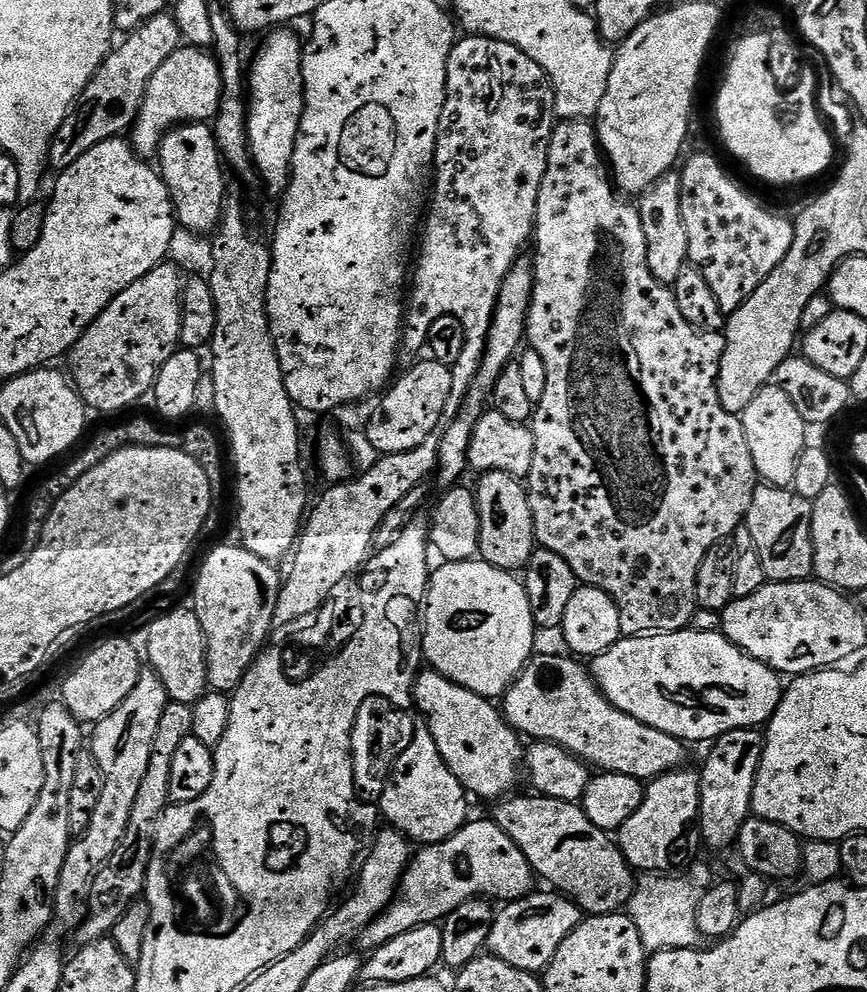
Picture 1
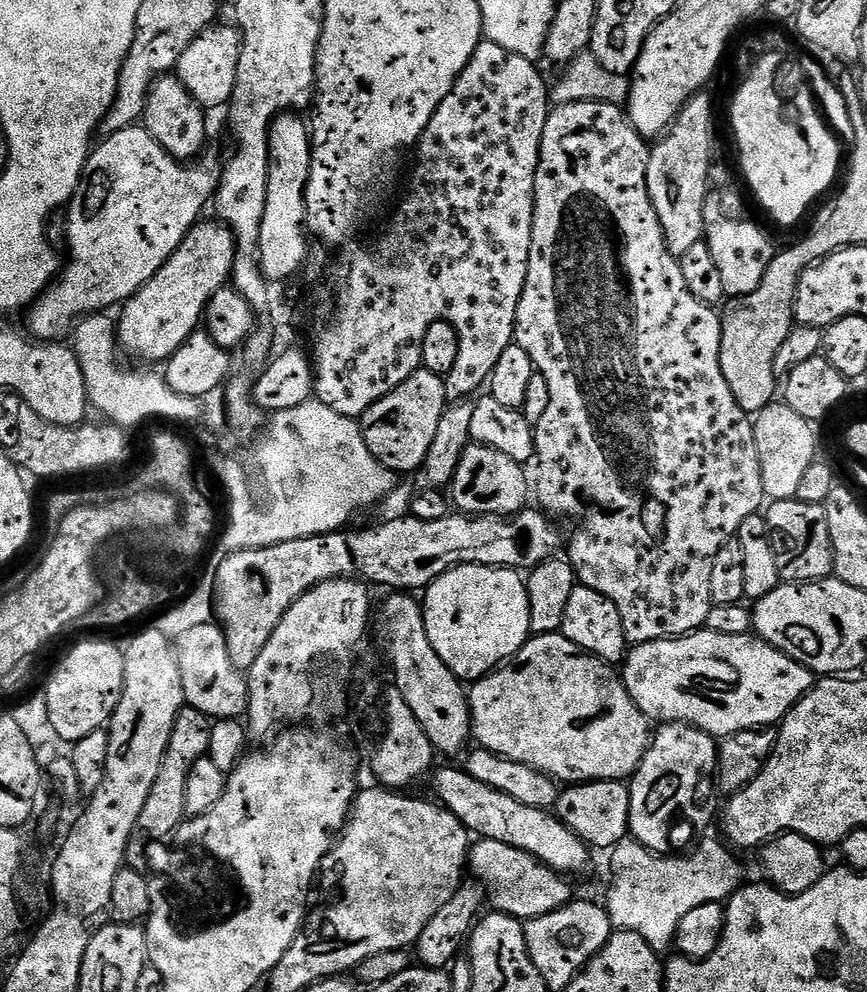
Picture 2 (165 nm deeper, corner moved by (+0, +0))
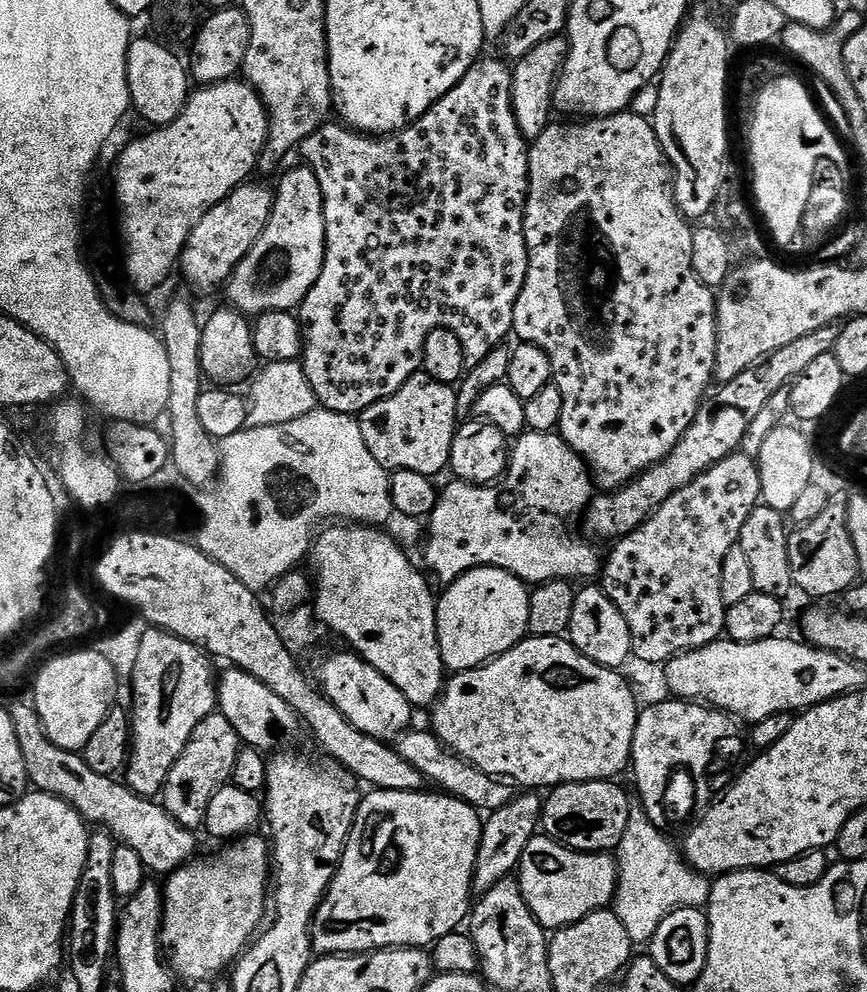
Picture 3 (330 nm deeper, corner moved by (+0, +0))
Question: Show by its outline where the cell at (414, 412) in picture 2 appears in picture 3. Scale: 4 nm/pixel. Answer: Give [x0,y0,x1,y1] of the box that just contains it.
[359,370,457,478]

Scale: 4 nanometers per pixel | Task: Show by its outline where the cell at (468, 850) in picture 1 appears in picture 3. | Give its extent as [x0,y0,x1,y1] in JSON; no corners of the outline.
[520,834,616,930]

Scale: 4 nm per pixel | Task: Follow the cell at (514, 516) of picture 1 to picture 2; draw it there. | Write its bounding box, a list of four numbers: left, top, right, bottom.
[450,444,530,516]

